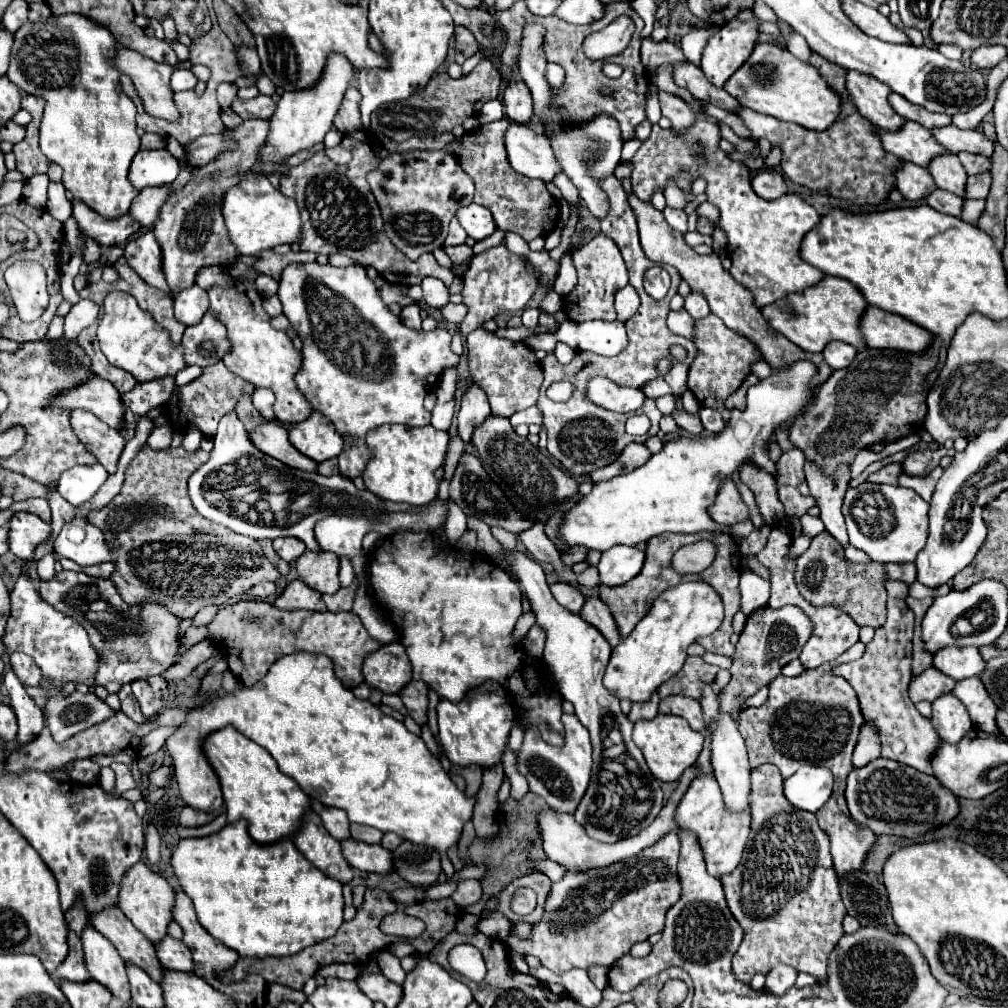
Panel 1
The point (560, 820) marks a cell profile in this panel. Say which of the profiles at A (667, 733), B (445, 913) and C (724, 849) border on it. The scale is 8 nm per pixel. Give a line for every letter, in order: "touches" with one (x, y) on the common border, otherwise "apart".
A: touches (684, 771)
B: apart
C: touches (681, 800)

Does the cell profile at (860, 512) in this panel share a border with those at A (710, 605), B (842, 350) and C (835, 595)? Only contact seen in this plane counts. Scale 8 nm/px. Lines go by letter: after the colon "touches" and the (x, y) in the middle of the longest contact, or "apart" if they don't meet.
A: apart
B: apart
C: touches (877, 562)

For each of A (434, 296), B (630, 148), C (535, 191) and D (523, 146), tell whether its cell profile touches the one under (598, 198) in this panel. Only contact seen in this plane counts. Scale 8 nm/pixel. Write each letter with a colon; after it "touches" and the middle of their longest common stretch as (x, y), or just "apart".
A: apart
B: touches (620, 153)
C: apart
D: touches (555, 154)

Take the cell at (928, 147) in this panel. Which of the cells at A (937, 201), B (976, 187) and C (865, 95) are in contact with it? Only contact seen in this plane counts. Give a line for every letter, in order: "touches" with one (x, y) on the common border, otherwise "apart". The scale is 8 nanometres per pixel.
A: apart
B: apart
C: touches (893, 130)

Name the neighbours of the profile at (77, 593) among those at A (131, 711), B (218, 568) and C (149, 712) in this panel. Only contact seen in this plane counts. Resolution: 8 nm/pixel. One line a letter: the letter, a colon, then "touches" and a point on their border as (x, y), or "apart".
A: touches (123, 685)
B: touches (143, 604)
C: touches (145, 679)

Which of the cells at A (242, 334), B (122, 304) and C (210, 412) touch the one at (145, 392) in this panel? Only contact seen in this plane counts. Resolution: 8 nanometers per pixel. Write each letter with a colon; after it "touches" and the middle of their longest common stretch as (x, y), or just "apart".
A: apart
B: touches (155, 379)
C: touches (171, 396)

